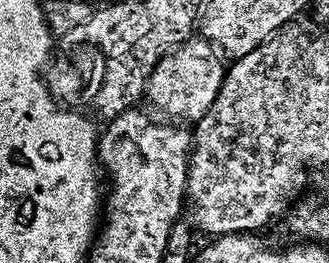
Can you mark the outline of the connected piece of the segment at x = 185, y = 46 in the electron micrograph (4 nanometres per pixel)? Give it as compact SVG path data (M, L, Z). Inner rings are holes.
M193 38L188 42L182 42L166 52L154 66L149 82L145 85L144 95L159 111L169 115L166 117L190 116L190 121L196 122L203 114L207 114L211 102L215 102L219 94L219 86L226 73L223 64L221 68L221 63L222 57L208 40Z

